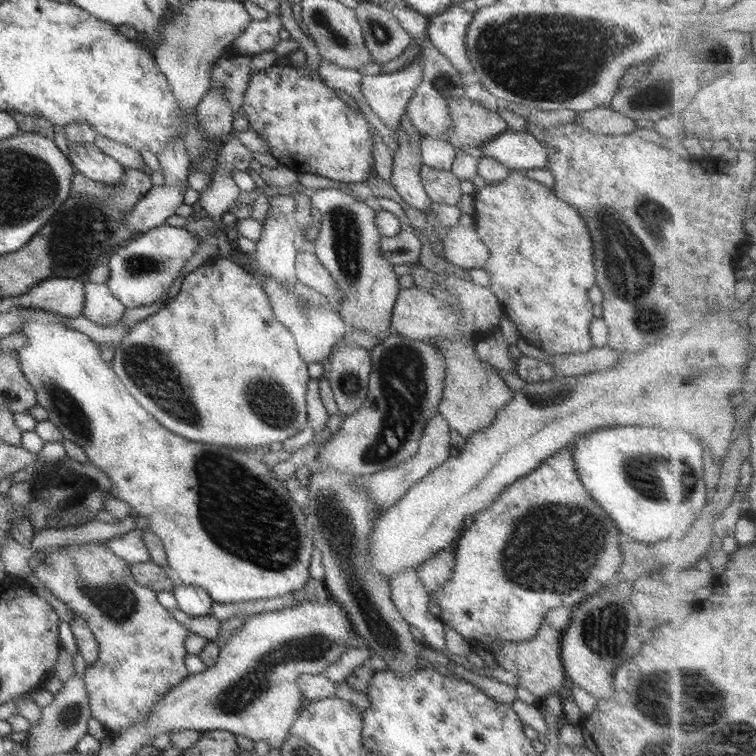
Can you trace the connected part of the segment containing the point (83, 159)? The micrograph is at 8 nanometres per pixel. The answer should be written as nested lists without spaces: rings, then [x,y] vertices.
[[[95,143],[70,144],[70,158],[74,166],[86,178],[104,185],[116,185],[125,177],[123,166],[104,154]]]

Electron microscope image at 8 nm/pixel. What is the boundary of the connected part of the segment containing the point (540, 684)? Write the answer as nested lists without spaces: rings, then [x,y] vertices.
[[[544,618],[532,640],[500,641],[493,656],[498,666],[519,676],[520,687],[532,693],[537,700],[544,702],[548,696],[558,693],[564,684],[565,668],[561,661],[561,633]]]

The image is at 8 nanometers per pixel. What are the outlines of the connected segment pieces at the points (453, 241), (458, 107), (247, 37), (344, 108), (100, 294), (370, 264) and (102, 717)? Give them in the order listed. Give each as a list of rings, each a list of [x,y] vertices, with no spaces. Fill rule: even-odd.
[[[458,223],[450,227],[442,242],[444,259],[460,268],[483,268],[490,257],[488,248],[478,238],[474,223],[471,226]]]
[[[466,95],[449,98],[447,110],[453,124],[447,141],[468,154],[476,155],[481,144],[508,129],[497,111],[484,108]]]
[[[270,15],[260,22],[252,21],[248,28],[235,40],[229,54],[231,56],[256,55],[274,51],[280,42],[278,32],[282,28],[282,16]]]
[[[277,64],[272,65],[267,70],[259,71],[255,77],[251,78],[248,82],[247,91],[244,95],[243,107],[247,114],[249,122],[249,128],[254,132],[257,132],[270,147],[269,154],[276,158],[279,164],[294,170],[297,174],[316,174],[316,176],[324,176],[324,178],[330,178],[336,182],[347,182],[358,184],[358,182],[367,182],[368,178],[372,175],[374,170],[374,140],[372,139],[373,133],[370,130],[369,123],[364,113],[359,114],[355,109],[351,108],[350,105],[344,103],[339,99],[336,93],[322,80],[318,72],[312,70],[308,65],[306,67],[296,67],[294,65],[279,66]]]
[[[84,283],[85,305],[82,314],[96,325],[112,326],[120,322],[127,308],[112,295],[106,283]]]
[[[337,188],[316,189],[309,192],[313,208],[318,209],[322,215],[322,223],[318,224],[314,247],[310,249],[314,252],[317,260],[326,267],[332,276],[336,287],[344,298],[339,302],[339,313],[348,329],[362,330],[380,340],[384,340],[390,334],[391,316],[393,306],[398,298],[401,287],[398,283],[399,277],[394,273],[393,266],[388,261],[380,257],[380,240],[382,236],[375,225],[376,211],[370,209],[364,201],[356,201]]]
[[[95,540],[87,544],[48,548],[43,563],[34,570],[44,588],[51,590],[70,610],[86,620],[98,641],[98,658],[96,662],[87,665],[83,679],[86,681],[91,716],[102,724],[110,736],[120,735],[132,725],[136,726],[138,721],[146,719],[156,703],[160,703],[166,694],[189,675],[184,658],[187,655],[185,640],[190,632],[160,605],[156,591],[140,586],[134,580],[128,565],[125,560],[110,552],[103,541]]]

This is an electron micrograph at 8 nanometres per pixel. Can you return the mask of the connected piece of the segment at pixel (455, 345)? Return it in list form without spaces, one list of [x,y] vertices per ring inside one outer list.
[[[480,338],[432,339],[438,355],[444,359],[446,369],[442,398],[438,407],[439,414],[444,417],[451,429],[457,430],[464,438],[490,426],[498,416],[498,411],[506,408],[515,395],[504,383],[496,368],[480,360],[474,339]]]

